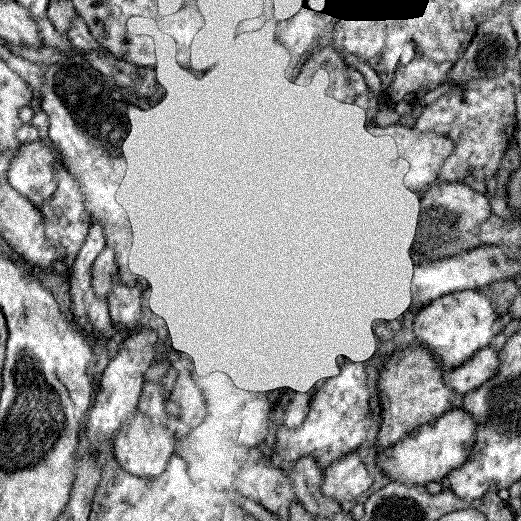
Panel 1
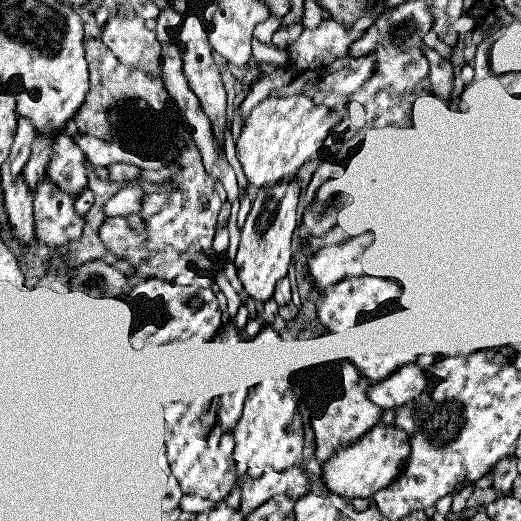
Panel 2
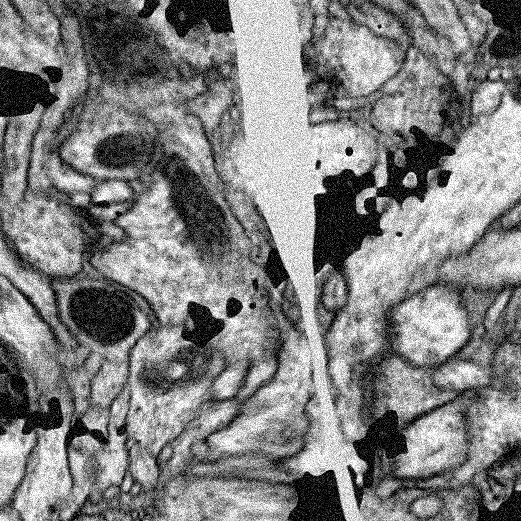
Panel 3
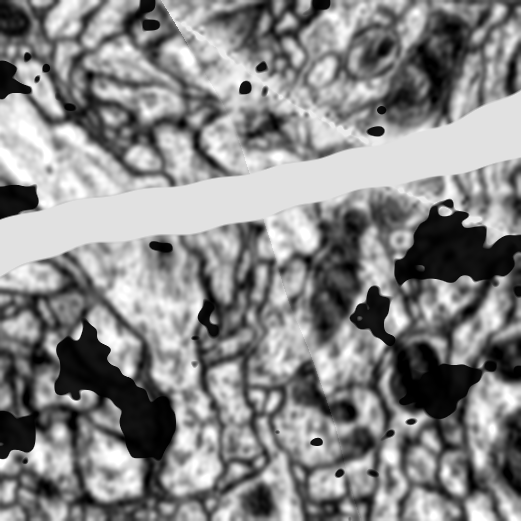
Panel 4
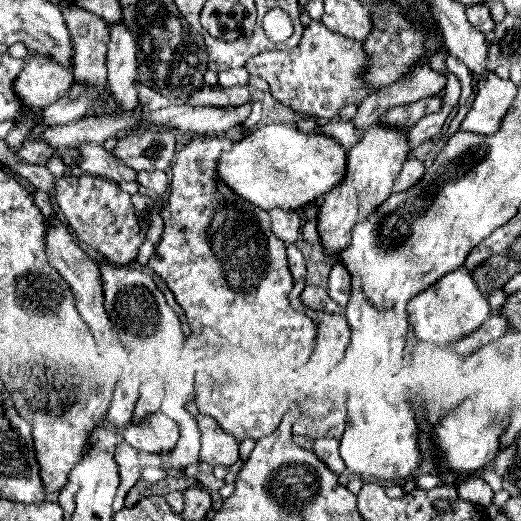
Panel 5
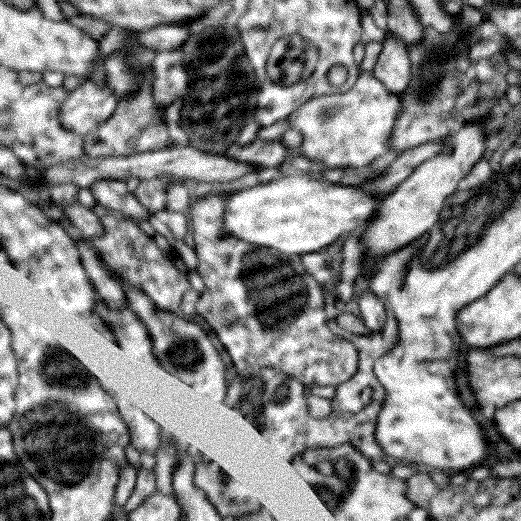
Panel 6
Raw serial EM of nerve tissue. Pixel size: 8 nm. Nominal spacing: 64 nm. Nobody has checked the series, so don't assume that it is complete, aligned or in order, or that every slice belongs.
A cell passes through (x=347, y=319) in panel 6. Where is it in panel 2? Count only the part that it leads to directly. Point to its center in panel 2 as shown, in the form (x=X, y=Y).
(x=291, y=313)

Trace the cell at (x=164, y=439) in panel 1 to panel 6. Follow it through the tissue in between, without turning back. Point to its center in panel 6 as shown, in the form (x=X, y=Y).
(x=162, y=512)

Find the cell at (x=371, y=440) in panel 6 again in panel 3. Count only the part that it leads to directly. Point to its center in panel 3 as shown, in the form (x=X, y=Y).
(x=243, y=468)

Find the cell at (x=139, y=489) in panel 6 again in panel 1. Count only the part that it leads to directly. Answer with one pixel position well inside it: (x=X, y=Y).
(x=186, y=393)

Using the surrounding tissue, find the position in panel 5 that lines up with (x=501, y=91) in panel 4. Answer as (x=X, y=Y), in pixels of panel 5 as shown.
(x=90, y=74)

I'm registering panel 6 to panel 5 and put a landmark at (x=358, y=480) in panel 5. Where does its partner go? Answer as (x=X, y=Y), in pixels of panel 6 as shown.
(x=401, y=469)

